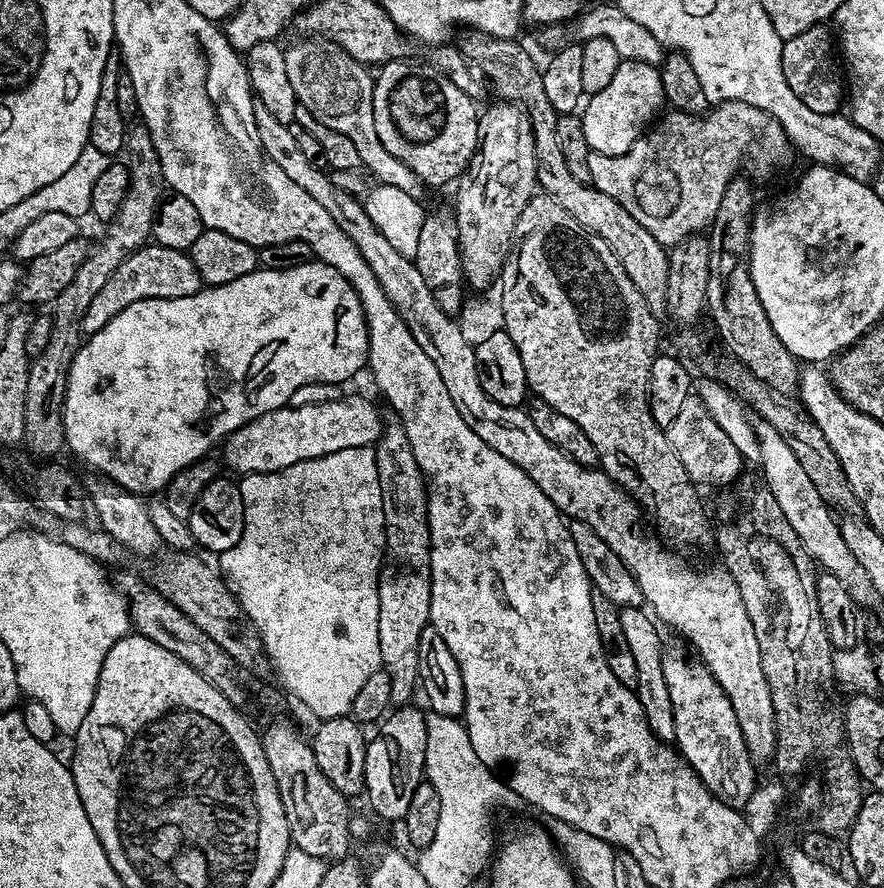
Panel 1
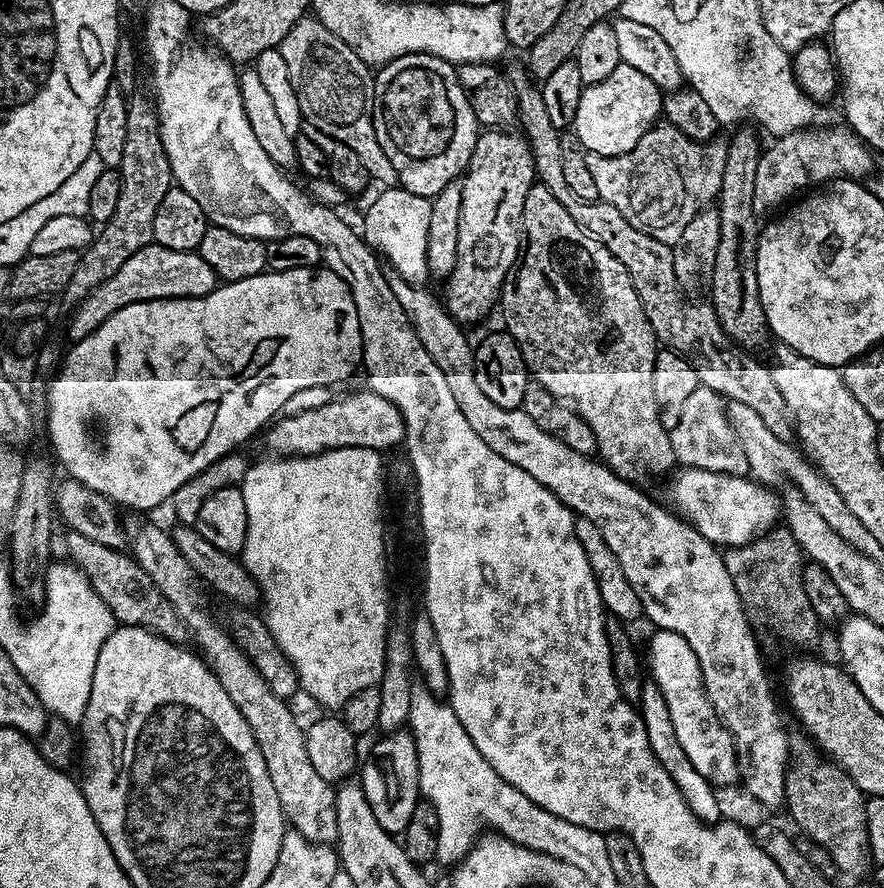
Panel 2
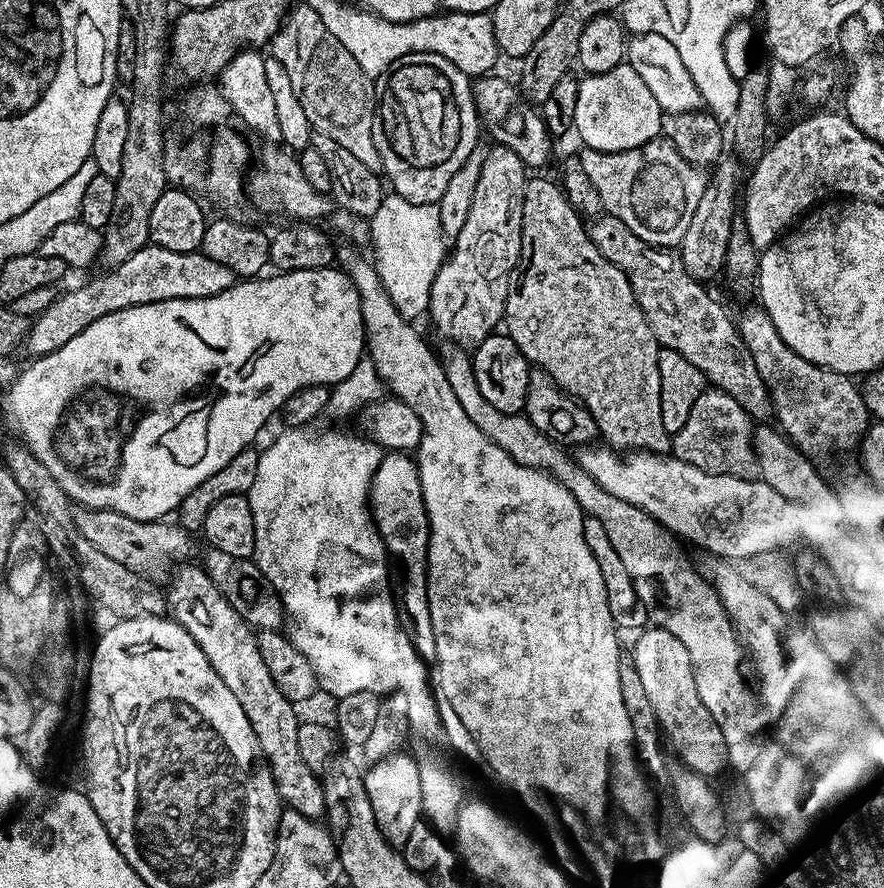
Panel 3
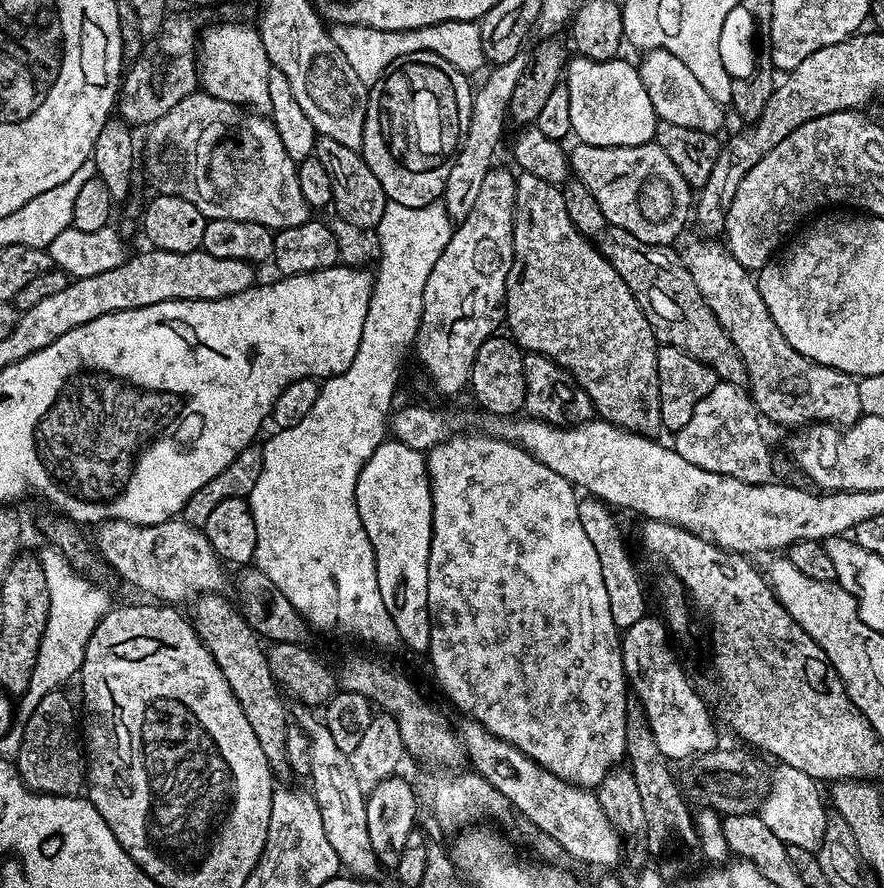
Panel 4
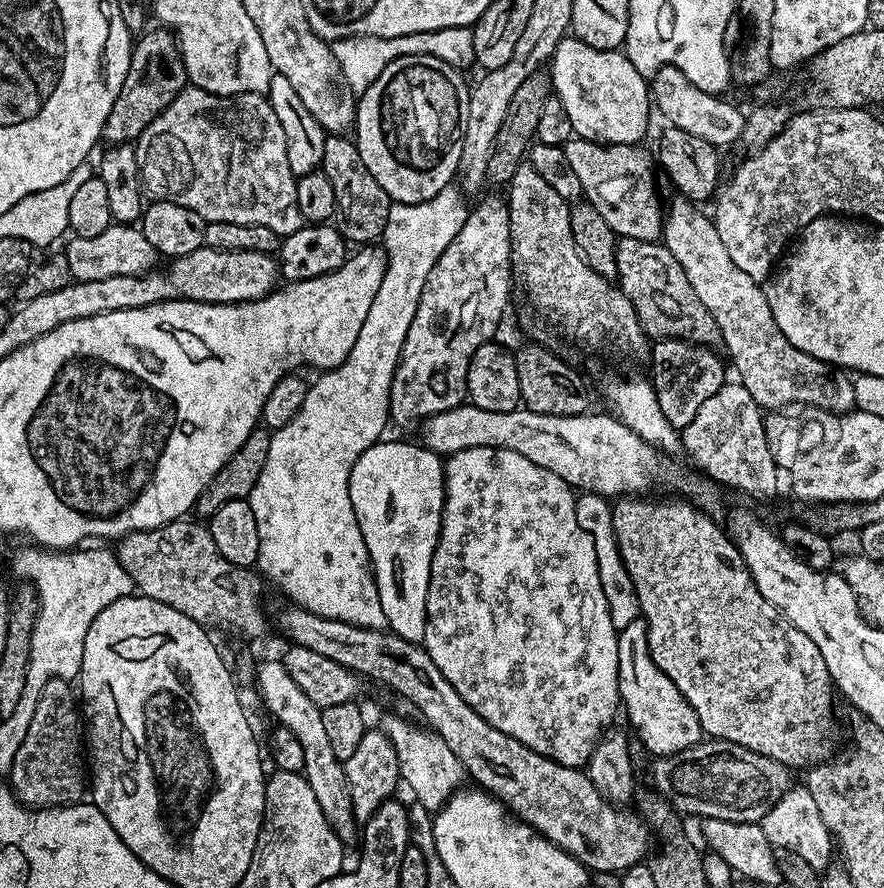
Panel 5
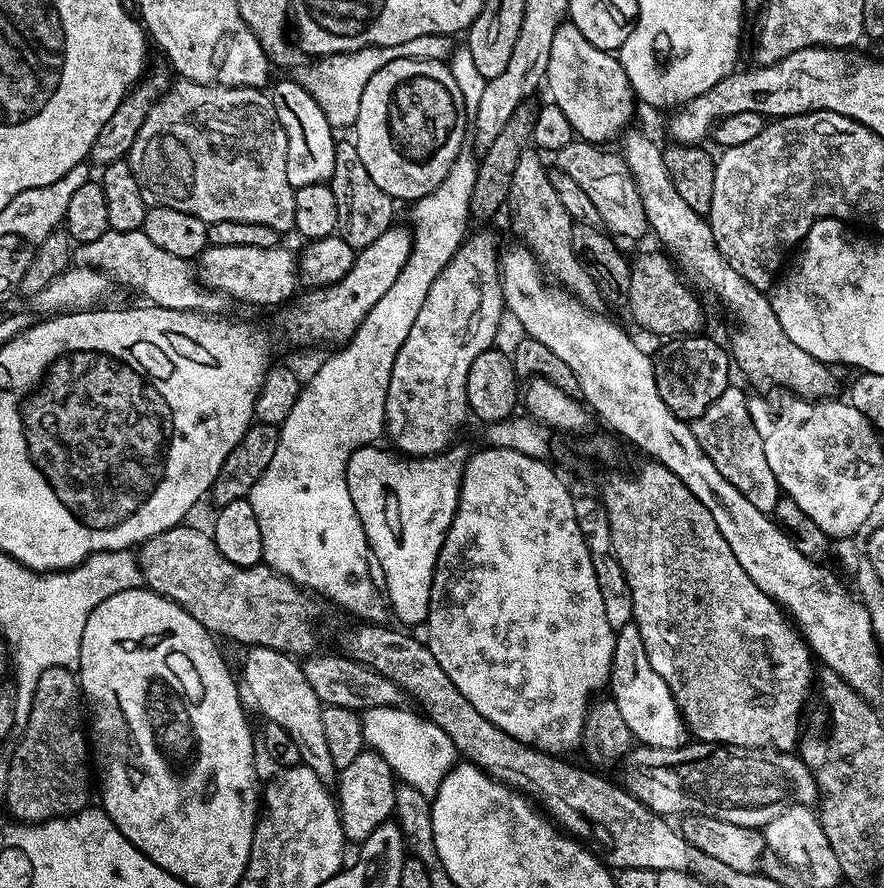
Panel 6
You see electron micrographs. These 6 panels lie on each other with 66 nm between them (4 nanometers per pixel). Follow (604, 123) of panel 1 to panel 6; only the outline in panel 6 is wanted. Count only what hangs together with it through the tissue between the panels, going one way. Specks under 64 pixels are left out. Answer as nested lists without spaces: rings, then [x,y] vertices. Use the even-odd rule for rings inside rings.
[[[570,22],[560,24],[554,30],[554,43],[550,45],[550,66],[546,77],[546,88],[552,91],[551,103],[556,104],[558,110],[562,110],[562,114],[566,114],[573,133],[579,139],[587,140],[589,144],[600,146],[605,143],[603,140],[612,140],[616,135],[617,139],[628,126],[626,124],[632,116],[634,97],[630,78],[626,78],[626,70],[620,65],[619,59],[613,53],[598,50],[598,46],[586,42],[586,38],[582,38],[582,30],[578,30],[578,26]]]

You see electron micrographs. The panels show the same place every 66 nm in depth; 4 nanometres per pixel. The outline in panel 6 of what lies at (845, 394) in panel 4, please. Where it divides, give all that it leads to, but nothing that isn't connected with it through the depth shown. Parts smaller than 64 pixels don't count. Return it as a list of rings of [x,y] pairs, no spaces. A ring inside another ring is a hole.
[[[630,131],[623,133],[624,149],[622,149],[622,155],[634,182],[638,186],[638,194],[642,198],[642,208],[646,210],[648,215],[649,229],[654,233],[654,236],[656,232],[657,238],[665,244],[663,247],[675,257],[679,265],[682,268],[684,266],[692,275],[697,276],[720,299],[721,306],[732,315],[736,329],[732,332],[730,356],[735,367],[739,371],[741,368],[756,384],[777,384],[775,386],[777,389],[794,392],[797,397],[805,400],[827,400],[835,397],[837,395],[836,376],[832,373],[835,371],[829,365],[823,364],[818,358],[806,354],[806,350],[798,350],[798,346],[794,346],[794,342],[790,342],[790,338],[786,338],[782,325],[778,323],[778,318],[772,309],[771,299],[761,289],[750,286],[750,282],[746,282],[746,278],[742,278],[742,274],[738,274],[738,270],[734,270],[734,266],[730,266],[730,262],[726,262],[726,258],[720,253],[714,242],[714,234],[707,219],[701,213],[690,210],[690,206],[683,201],[678,190],[674,190],[674,182],[670,182],[670,174],[664,165],[664,148],[661,145],[656,145],[646,133]]]

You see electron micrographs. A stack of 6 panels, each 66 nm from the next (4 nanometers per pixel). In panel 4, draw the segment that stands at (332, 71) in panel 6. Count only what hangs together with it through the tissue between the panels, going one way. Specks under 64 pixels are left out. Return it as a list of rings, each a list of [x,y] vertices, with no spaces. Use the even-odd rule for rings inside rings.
[[[451,20],[401,32],[387,32],[353,24],[337,24],[331,29],[331,33],[338,50],[346,54],[346,62],[350,62],[354,74],[358,74],[358,78],[362,78],[362,82],[369,86],[379,84],[389,66],[398,58],[406,58],[406,54],[419,52],[438,54],[438,58],[446,58],[450,66],[465,74],[473,74],[472,72],[478,71],[486,64],[482,50],[482,34],[479,23],[475,20]]]

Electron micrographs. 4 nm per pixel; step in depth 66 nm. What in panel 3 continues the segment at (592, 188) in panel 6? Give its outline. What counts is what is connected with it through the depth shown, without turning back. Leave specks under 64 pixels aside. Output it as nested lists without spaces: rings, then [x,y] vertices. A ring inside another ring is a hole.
[[[663,138],[625,152],[599,152],[581,147],[578,155],[582,170],[586,170],[590,182],[594,182],[594,190],[602,197],[607,215],[626,222],[626,226],[648,244],[669,250],[679,245],[702,199],[702,190],[708,185],[709,173],[703,167],[686,162],[671,142]]]

